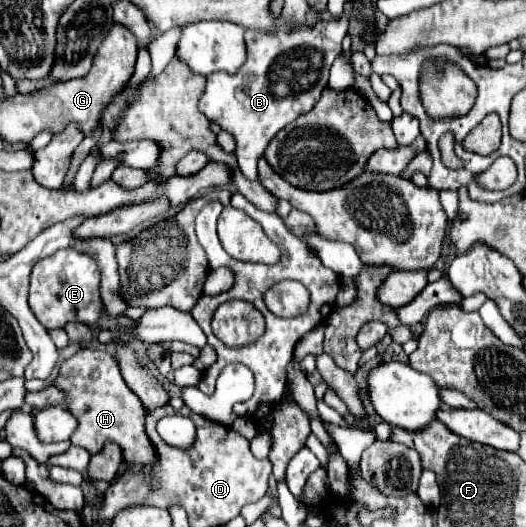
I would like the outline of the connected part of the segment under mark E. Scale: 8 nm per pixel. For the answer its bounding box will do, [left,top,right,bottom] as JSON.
[28,247,104,329]

